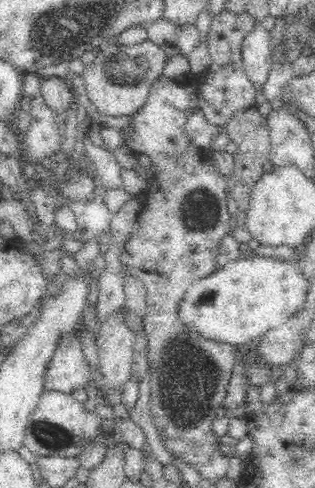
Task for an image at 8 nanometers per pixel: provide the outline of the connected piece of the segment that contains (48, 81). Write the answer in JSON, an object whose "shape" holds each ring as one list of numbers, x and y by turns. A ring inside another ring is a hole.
{"shape":[[61,76,41,78,40,91,49,109,57,116,63,117,69,110,82,110,75,98,75,86,71,80]]}

